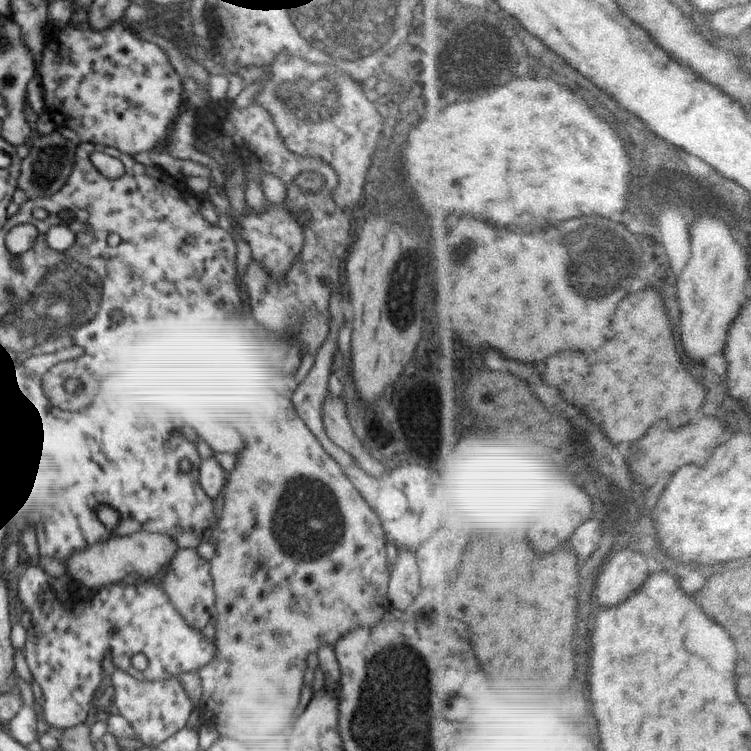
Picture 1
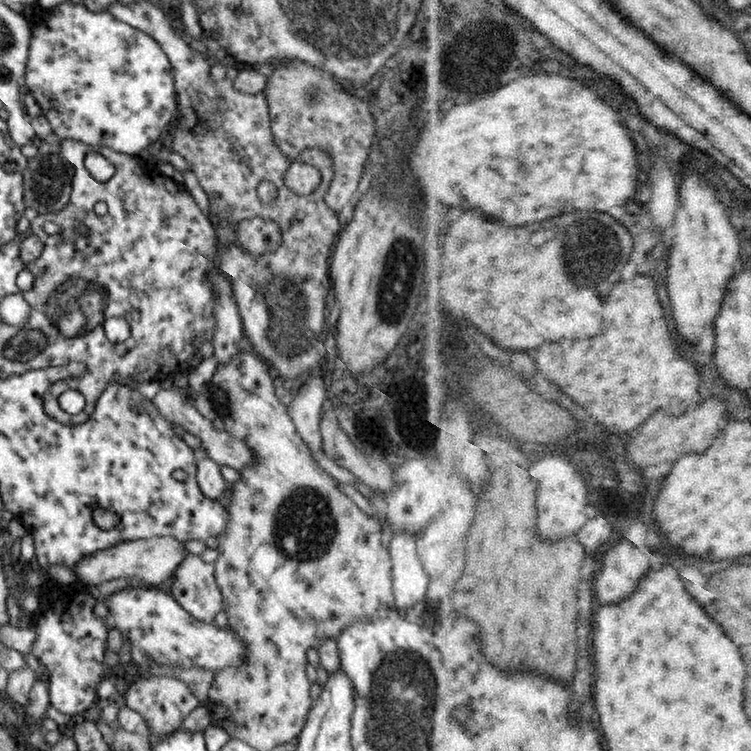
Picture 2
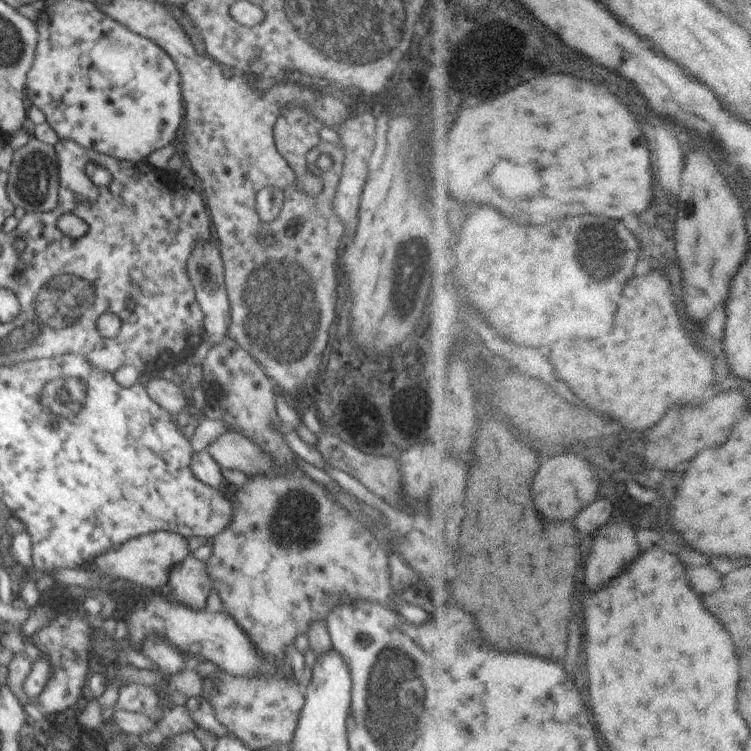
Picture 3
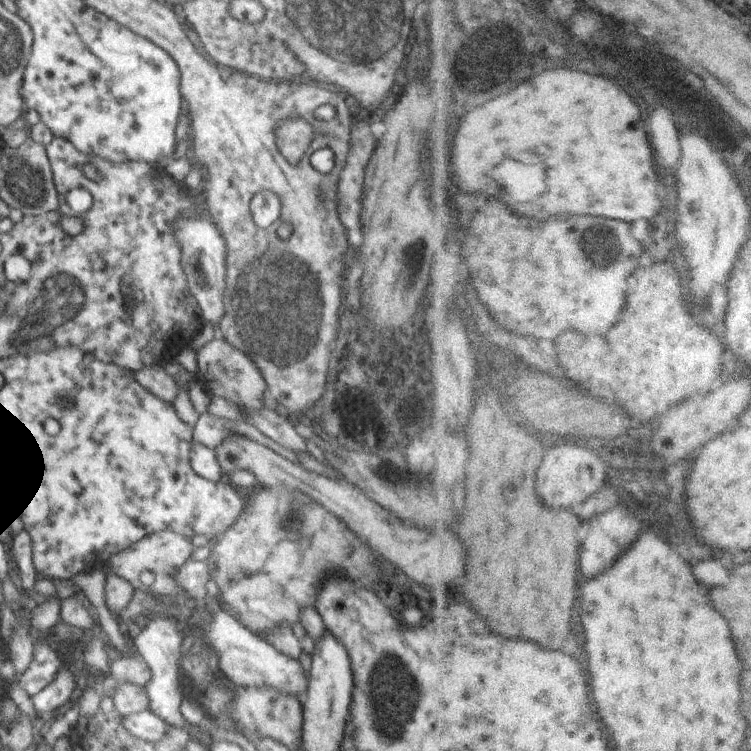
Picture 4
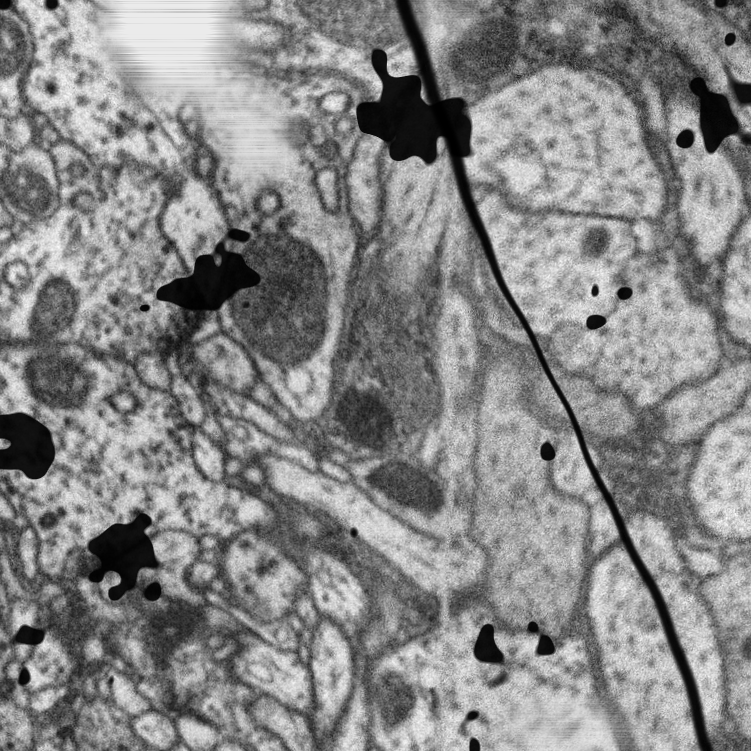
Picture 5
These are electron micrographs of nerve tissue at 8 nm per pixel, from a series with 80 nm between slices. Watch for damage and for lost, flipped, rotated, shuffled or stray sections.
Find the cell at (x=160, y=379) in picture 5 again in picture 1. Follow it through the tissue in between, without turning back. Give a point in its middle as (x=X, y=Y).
(x=221, y=436)

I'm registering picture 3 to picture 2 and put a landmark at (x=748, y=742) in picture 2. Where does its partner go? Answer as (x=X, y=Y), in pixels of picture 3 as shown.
(x=742, y=738)

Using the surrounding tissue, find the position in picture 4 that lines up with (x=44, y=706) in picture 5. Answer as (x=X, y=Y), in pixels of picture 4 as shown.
(x=42, y=705)

